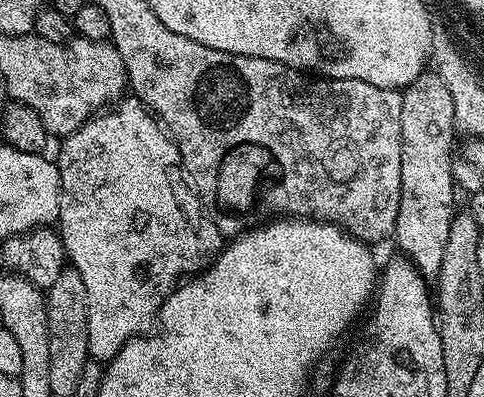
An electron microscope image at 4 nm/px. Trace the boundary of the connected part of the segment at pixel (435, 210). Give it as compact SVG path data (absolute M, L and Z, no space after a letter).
M425 70L402 92L402 194L394 241L425 278L440 273L458 189L452 177L452 131L458 128L450 90L435 71Z

